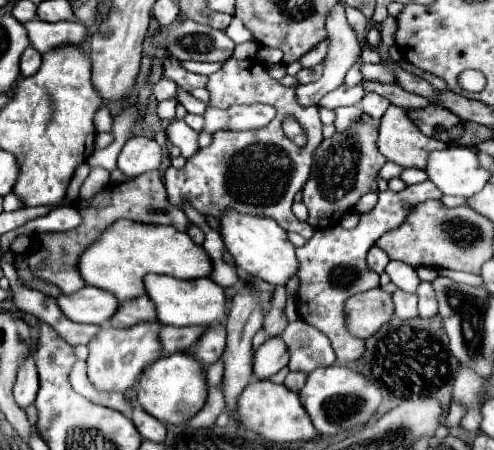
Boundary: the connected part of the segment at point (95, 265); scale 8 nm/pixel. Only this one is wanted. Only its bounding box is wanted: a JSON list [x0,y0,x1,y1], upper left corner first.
[77,220,211,302]

